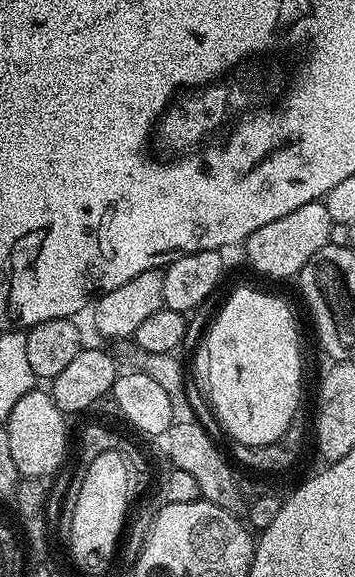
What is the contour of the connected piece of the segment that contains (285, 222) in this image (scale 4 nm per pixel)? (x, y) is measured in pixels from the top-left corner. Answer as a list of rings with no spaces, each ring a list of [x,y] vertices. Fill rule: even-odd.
[[[315,202],[300,206],[300,210],[292,210],[284,218],[276,218],[276,222],[268,222],[268,226],[260,226],[244,241],[246,256],[250,264],[258,272],[266,276],[275,276],[282,280],[285,276],[297,277],[303,266],[325,244],[331,243],[330,228],[332,221],[325,203]]]

